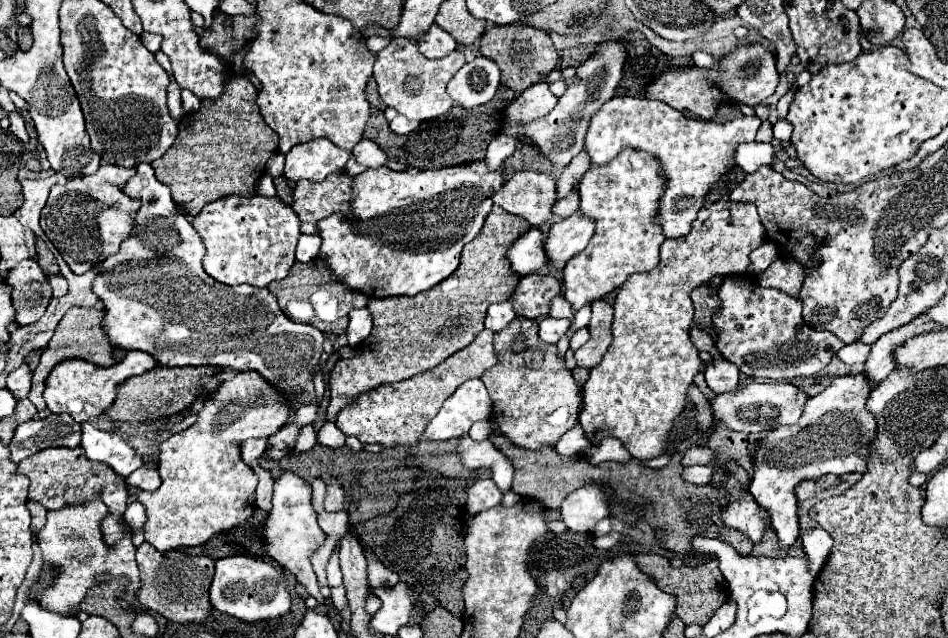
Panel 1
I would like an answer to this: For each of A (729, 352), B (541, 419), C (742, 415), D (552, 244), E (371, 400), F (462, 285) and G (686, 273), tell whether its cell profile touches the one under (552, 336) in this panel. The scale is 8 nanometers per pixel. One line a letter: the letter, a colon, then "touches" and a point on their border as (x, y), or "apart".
A: apart
B: touches (541, 340)
C: apart
D: apart
E: apart
F: apart
G: apart

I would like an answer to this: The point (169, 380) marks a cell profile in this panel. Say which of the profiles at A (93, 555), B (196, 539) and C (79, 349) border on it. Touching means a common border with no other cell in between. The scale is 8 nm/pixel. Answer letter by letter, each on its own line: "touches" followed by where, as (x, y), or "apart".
A: apart
B: touches (214, 391)
C: apart

